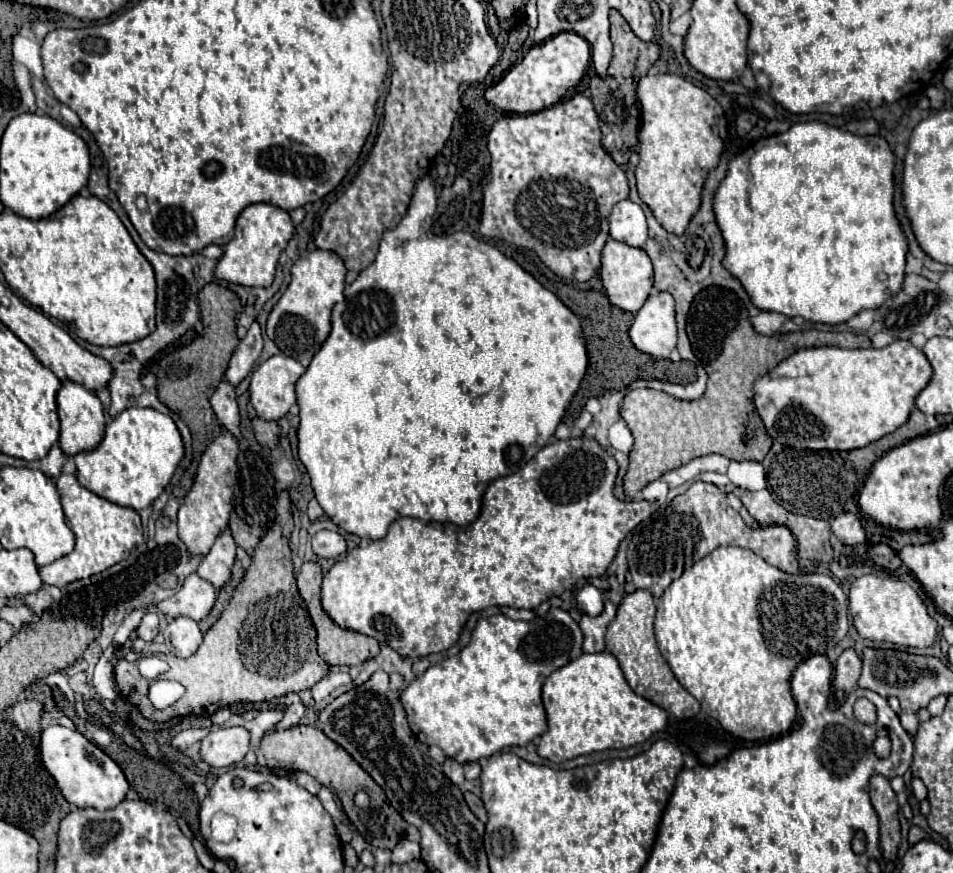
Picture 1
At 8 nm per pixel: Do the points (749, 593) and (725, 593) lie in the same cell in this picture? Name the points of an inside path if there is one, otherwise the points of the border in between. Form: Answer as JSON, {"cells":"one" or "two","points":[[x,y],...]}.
{"cells":"one","points":[[747,582]]}

